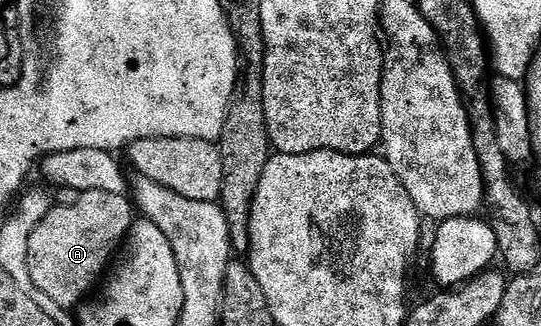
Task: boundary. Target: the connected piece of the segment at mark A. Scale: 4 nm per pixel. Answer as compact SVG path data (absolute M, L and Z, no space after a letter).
M84 191L76 205L51 206L48 217L36 225L32 241L28 241L28 273L32 273L36 289L41 289L56 305L77 308L95 290L126 240L136 218L136 207L119 191Z

